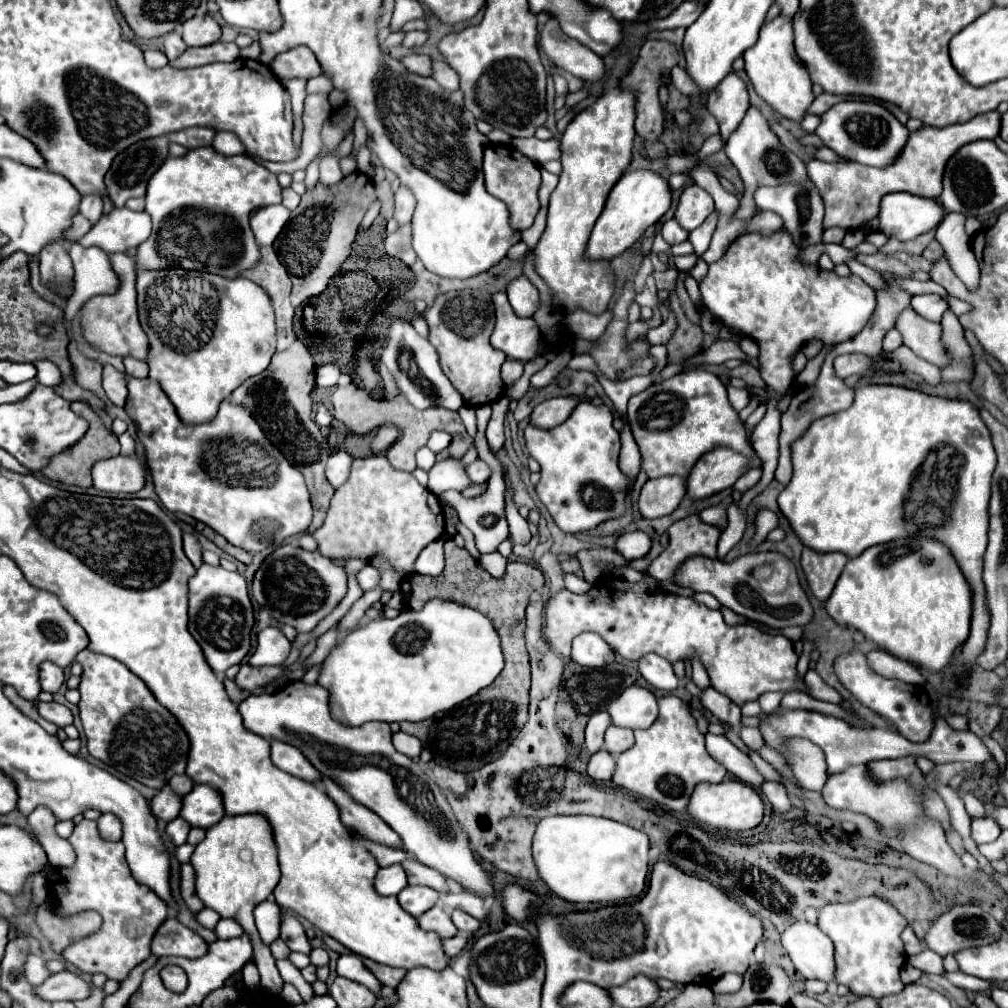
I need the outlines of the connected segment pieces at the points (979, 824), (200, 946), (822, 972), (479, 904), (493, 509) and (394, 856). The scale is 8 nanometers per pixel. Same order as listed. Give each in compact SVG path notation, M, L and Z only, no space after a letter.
M975 818L971 822L971 836L977 844L993 842L993 840L997 840L999 834L1001 834L1001 828L993 818Z
M167 918L151 940L151 954L155 956L183 956L199 958L207 952L207 944L175 918Z
M801 920L781 934L781 942L801 978L827 982L829 990L835 990L835 958L829 936Z
M459 892L459 894L443 894L439 898L439 904L445 908L445 910L463 910L467 914L471 914L473 918L477 918L479 922L487 920L489 916L489 908L485 904L483 898L479 896L473 896L471 892Z
M483 404L477 406L475 411L477 417L477 433L474 438L474 443L478 458L486 462L492 470L491 478L489 478L489 486L487 486L487 490L485 490L481 496L475 496L475 498L457 498L457 500L453 500L451 504L455 506L461 524L467 526L467 528L473 532L475 542L477 542L477 550L479 550L481 554L487 554L487 552L495 552L495 550L497 550L497 546L507 538L509 528L507 528L507 520L503 518L503 516L505 516L505 500L503 500L505 482L503 482L501 466L497 458L490 452L485 435L488 422L491 418L491 406Z
M363 840L363 842L365 842L365 848L377 858L377 862L379 862L381 868L399 864L399 862L403 862L403 860L407 858L407 856L405 856L405 850L393 850L393 848L385 848L385 846L369 844L369 840Z

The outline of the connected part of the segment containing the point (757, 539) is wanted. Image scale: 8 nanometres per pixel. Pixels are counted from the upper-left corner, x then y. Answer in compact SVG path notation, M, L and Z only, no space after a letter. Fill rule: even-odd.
M762 508L756 516L755 527L756 533L750 544L758 545L764 541L768 534L778 527L778 516L771 510Z

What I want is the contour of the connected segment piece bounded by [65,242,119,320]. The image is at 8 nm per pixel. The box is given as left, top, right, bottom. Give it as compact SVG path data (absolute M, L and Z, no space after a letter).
M75 242L69 246L69 256L75 268L75 298L67 300L65 318L73 320L91 296L115 294L119 290L119 280L117 274L113 274L108 254L99 248L83 248Z

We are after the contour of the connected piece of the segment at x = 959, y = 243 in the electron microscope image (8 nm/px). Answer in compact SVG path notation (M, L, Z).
M947 214L941 222L941 228L937 228L935 238L943 246L953 272L965 282L967 288L973 290L979 282L979 264L971 252L963 220L965 218L961 214Z

